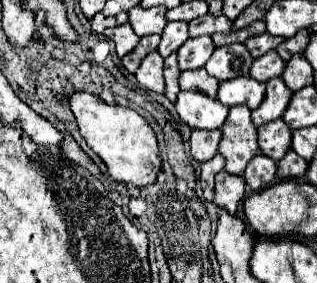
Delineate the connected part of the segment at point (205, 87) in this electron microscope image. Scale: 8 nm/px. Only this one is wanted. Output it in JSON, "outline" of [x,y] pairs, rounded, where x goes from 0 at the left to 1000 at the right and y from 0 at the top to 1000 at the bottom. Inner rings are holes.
{"outline":[[[644,244],[580,251],[568,265],[568,314],[580,314],[580,322],[631,322],[656,343],[681,343],[688,300],[694,300],[688,279],[669,279]]]}

